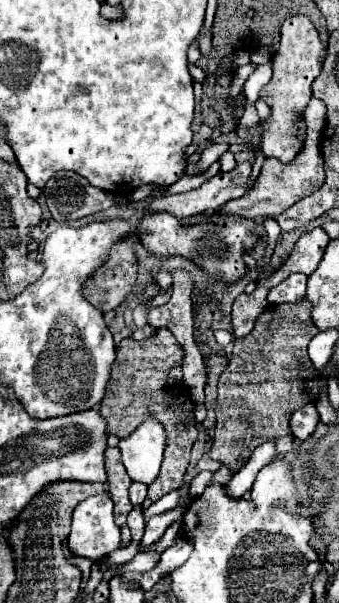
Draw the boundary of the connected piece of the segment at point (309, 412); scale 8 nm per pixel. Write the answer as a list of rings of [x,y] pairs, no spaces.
[[[309,402],[307,406],[301,406],[291,414],[291,432],[297,440],[305,440],[313,434],[317,422],[319,422],[319,414],[315,410],[315,404]]]

